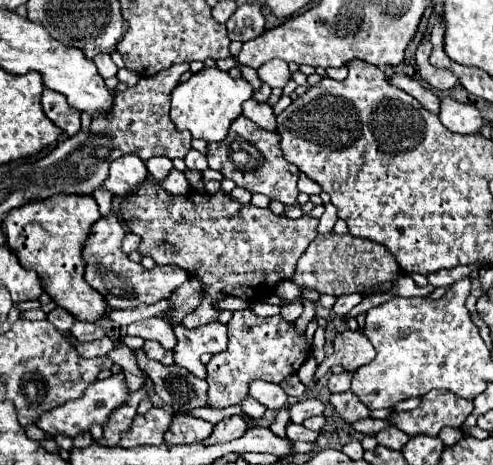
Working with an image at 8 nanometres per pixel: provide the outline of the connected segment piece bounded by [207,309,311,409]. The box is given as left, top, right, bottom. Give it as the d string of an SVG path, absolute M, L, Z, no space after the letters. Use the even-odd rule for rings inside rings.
M251 309L235 311L227 327L227 349L221 355L211 357L211 361L207 363L209 403L215 409L239 405L249 395L249 383L255 379L281 383L285 377L293 375L311 353L307 347L305 333L299 333L295 323L285 321L281 315L257 317Z

